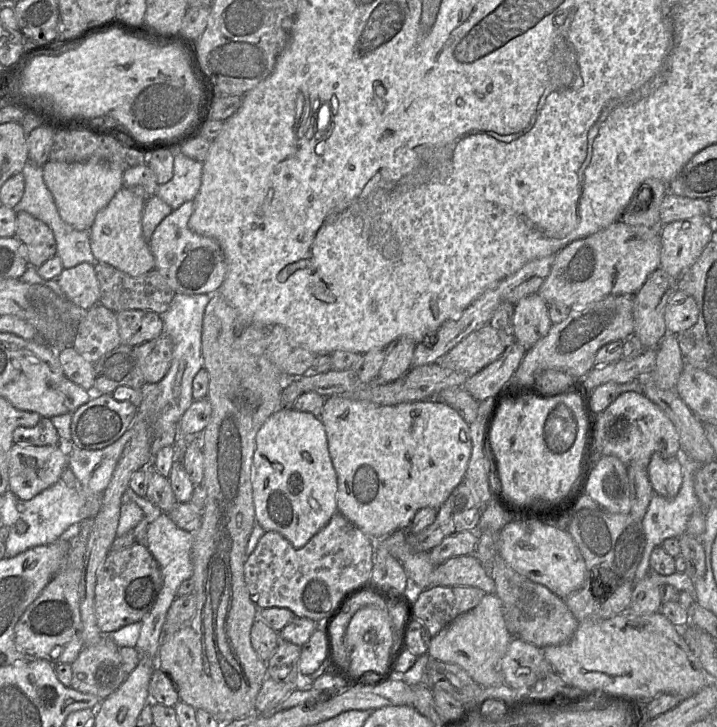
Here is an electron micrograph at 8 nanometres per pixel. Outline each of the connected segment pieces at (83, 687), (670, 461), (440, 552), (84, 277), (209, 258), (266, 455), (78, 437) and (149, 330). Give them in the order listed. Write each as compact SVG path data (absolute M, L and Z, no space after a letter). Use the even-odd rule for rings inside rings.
M103 635L97 644L83 647L71 664L72 680L70 687L78 692L97 696L101 701L114 693L128 676L122 668L119 648L106 635Z
M654 453L647 467L653 493L666 499L673 499L682 484L682 466L676 457L665 459L661 453Z
M464 531L446 537L439 545L429 552L429 557L435 566L450 558L474 555L478 536L476 532Z
M83 262L63 269L56 280L68 300L81 309L88 310L99 303L99 283L93 264Z
M193 200L186 201L173 210L156 227L149 242L155 258L155 267L176 293L209 293L222 285L227 273L227 264L220 244L215 239L197 234L189 228L193 210Z
M280 408L273 413L256 434L252 462L252 490L256 522L265 531L275 531L300 549L325 527L338 512L338 477L328 447L324 424L310 412Z
M95 394L72 413L71 443L85 450L103 449L116 442L132 424L138 408L128 401L117 401L111 394Z
M130 309L116 312L122 345L138 346L163 333L162 316L151 310Z

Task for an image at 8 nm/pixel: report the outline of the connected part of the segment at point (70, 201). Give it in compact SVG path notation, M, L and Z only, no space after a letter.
M89 159L82 162L48 160L43 165L43 179L51 192L61 219L76 230L89 231L96 214L123 187L124 170L116 163Z

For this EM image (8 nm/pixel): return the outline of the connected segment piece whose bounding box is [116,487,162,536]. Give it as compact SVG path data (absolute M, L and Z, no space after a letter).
M128 487L123 495L116 535L122 536L126 534L143 519L150 525L161 513L162 511L153 505L146 497L138 496Z

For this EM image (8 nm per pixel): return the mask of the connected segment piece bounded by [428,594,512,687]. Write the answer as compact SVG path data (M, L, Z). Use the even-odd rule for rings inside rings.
M486 594L475 608L457 616L431 638L428 655L430 658L458 665L480 686L490 687L504 683L501 665L511 640L501 600L496 594Z

